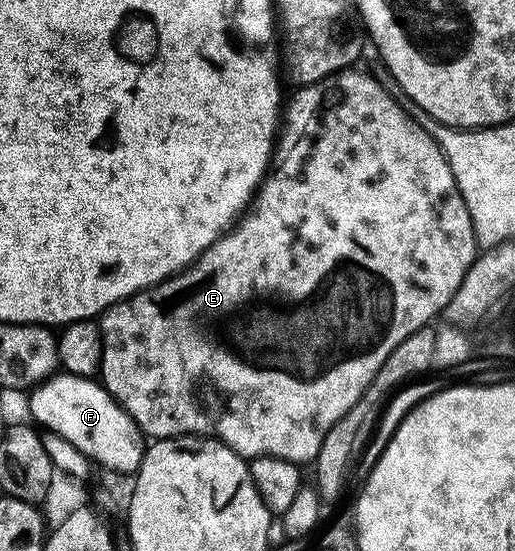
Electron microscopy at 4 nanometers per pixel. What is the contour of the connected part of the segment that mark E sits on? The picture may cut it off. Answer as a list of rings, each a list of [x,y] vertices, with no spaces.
[[[343,69],[343,70],[341,70],[341,71],[339,71],[339,72],[338,72],[338,74],[337,74],[337,75],[330,75],[330,76],[328,76],[328,78],[326,78],[326,79],[322,79],[322,80],[321,80],[321,81],[319,81],[319,83],[311,83],[311,84],[310,84],[310,86],[309,86],[309,87],[299,87],[299,88],[297,88],[297,90],[295,90],[295,91],[294,91],[294,92],[293,92],[293,93],[294,93],[294,94],[295,94],[295,95],[294,95],[294,96],[292,96],[292,97],[291,97],[291,99],[290,99],[290,104],[288,104],[288,105],[287,105],[287,107],[286,107],[286,104],[285,104],[285,107],[284,107],[284,118],[283,118],[283,119],[282,119],[282,120],[281,120],[281,123],[280,123],[280,134],[279,134],[279,135],[278,135],[278,136],[277,136],[277,139],[276,139],[276,150],[275,150],[275,151],[274,151],[274,152],[273,152],[273,155],[272,155],[272,159],[273,159],[273,162],[274,162],[274,164],[275,164],[275,163],[276,163],[276,162],[278,162],[278,164],[276,164],[276,165],[275,165],[275,167],[274,167],[274,164],[273,164],[273,167],[272,167],[272,170],[271,170],[271,171],[270,171],[270,172],[269,172],[269,174],[267,174],[267,175],[266,175],[266,176],[265,176],[265,178],[263,178],[263,179],[262,179],[262,180],[261,180],[261,183],[260,183],[260,186],[259,186],[259,187],[258,187],[258,188],[257,188],[257,191],[256,191],[256,194],[255,194],[255,195],[254,195],[254,196],[253,196],[253,199],[252,199],[252,202],[251,202],[251,203],[250,203],[250,204],[249,204],[249,207],[248,207],[248,210],[247,210],[247,211],[246,211],[246,212],[245,212],[245,214],[243,214],[243,215],[242,215],[242,216],[241,216],[241,218],[239,218],[239,219],[238,219],[238,220],[237,220],[237,222],[235,222],[235,223],[234,223],[234,224],[233,224],[233,226],[231,226],[231,227],[230,227],[230,228],[229,228],[229,230],[227,230],[227,231],[226,231],[226,232],[225,232],[225,233],[223,233],[223,234],[221,234],[221,235],[219,235],[219,236],[218,236],[218,239],[217,239],[217,241],[216,241],[216,242],[214,242],[214,244],[213,244],[213,245],[211,245],[211,247],[210,247],[210,248],[209,248],[209,249],[207,249],[207,250],[206,250],[206,252],[205,252],[205,253],[204,253],[204,254],[202,254],[202,255],[200,255],[200,256],[198,256],[198,258],[197,258],[197,260],[196,260],[196,261],[195,261],[195,262],[193,262],[193,263],[191,263],[191,264],[190,264],[190,266],[189,266],[189,267],[187,267],[187,268],[185,268],[185,269],[183,269],[183,270],[181,270],[181,271],[179,271],[179,272],[177,272],[177,273],[175,273],[175,274],[173,274],[173,275],[171,275],[171,276],[170,276],[170,278],[169,278],[169,279],[163,279],[163,280],[162,280],[162,282],[160,282],[160,283],[155,283],[155,284],[154,284],[154,286],[153,286],[153,287],[147,287],[147,288],[146,288],[146,290],[145,290],[145,291],[138,291],[138,292],[136,292],[136,293],[135,293],[135,295],[132,295],[132,296],[129,296],[129,297],[127,297],[127,298],[124,298],[124,299],[120,299],[120,300],[118,300],[118,302],[117,302],[117,303],[113,303],[113,305],[112,305],[112,306],[110,306],[110,307],[107,307],[107,308],[106,308],[106,310],[105,310],[105,311],[103,311],[103,312],[102,312],[102,314],[101,314],[101,316],[100,316],[100,326],[101,326],[101,329],[102,329],[102,369],[101,369],[101,372],[100,372],[100,382],[101,382],[101,384],[102,384],[102,386],[103,386],[103,387],[105,387],[105,388],[106,388],[106,392],[107,392],[107,393],[108,393],[108,394],[109,394],[109,395],[111,395],[111,397],[112,397],[112,398],[114,398],[114,400],[116,400],[116,402],[118,402],[118,404],[119,404],[119,405],[120,405],[120,406],[121,406],[121,407],[122,407],[122,408],[124,408],[124,410],[126,410],[126,411],[127,411],[127,413],[128,413],[128,414],[130,414],[130,415],[131,415],[131,416],[132,416],[132,418],[133,418],[133,419],[135,419],[135,421],[137,421],[137,422],[138,422],[138,428],[139,428],[139,429],[140,429],[140,430],[141,430],[141,431],[142,431],[142,432],[143,432],[143,433],[145,433],[145,434],[146,434],[146,435],[147,435],[147,436],[150,436],[150,435],[152,435],[152,436],[150,436],[150,437],[153,437],[153,438],[154,438],[154,439],[155,439],[155,440],[159,440],[159,439],[170,439],[170,438],[172,438],[172,437],[174,437],[174,436],[189,436],[189,435],[190,435],[190,434],[191,434],[191,431],[192,431],[192,429],[190,429],[190,415],[191,415],[191,419],[192,419],[192,404],[191,404],[191,401],[190,401],[190,394],[189,394],[189,393],[188,393],[188,389],[187,389],[187,385],[188,385],[188,379],[189,379],[189,378],[191,378],[191,377],[193,377],[193,376],[194,376],[194,375],[203,375],[203,374],[204,374],[204,373],[205,373],[205,374],[206,374],[206,375],[210,375],[210,376],[215,376],[215,377],[217,377],[217,378],[218,378],[218,380],[221,380],[221,384],[222,384],[222,387],[223,387],[223,388],[225,388],[225,389],[226,389],[226,390],[227,390],[227,391],[228,391],[228,396],[229,396],[229,398],[230,398],[230,403],[232,403],[232,405],[234,405],[234,407],[238,407],[238,409],[244,409],[244,411],[246,411],[246,417],[238,417],[238,415],[232,415],[232,417],[229,417],[229,418],[227,418],[227,419],[224,419],[224,427],[222,427],[222,429],[221,429],[221,432],[222,432],[222,433],[223,433],[223,437],[222,437],[222,439],[228,439],[228,440],[229,440],[229,447],[230,447],[230,448],[231,448],[231,449],[232,449],[232,450],[234,450],[234,451],[235,451],[235,453],[236,453],[236,454],[237,454],[237,455],[240,455],[240,456],[243,456],[243,457],[245,457],[245,458],[246,458],[246,459],[247,459],[247,460],[252,460],[252,459],[255,459],[255,458],[256,458],[256,457],[260,457],[260,456],[261,456],[261,455],[271,455],[271,456],[272,456],[272,457],[280,457],[280,458],[281,458],[281,459],[287,459],[287,460],[288,460],[288,461],[292,461],[292,462],[293,462],[293,463],[297,463],[297,464],[299,464],[299,465],[310,465],[310,464],[313,464],[313,461],[314,461],[314,458],[315,458],[315,457],[317,457],[317,455],[318,455],[318,454],[319,454],[319,453],[320,453],[320,445],[324,445],[324,437],[328,437],[328,429],[332,429],[332,425],[336,425],[336,421],[340,421],[340,417],[344,417],[344,413],[348,413],[348,409],[352,409],[352,405],[356,405],[356,401],[360,401],[360,397],[361,397],[361,396],[362,396],[362,394],[363,394],[363,393],[364,393],[364,389],[368,389],[368,385],[369,385],[369,384],[370,384],[370,382],[371,382],[371,381],[372,381],[372,377],[376,377],[376,373],[377,373],[377,372],[378,372],[378,370],[379,370],[379,369],[380,369],[380,365],[384,365],[384,361],[385,361],[385,360],[386,360],[386,358],[387,358],[387,357],[388,357],[388,353],[392,353],[392,349],[396,349],[396,345],[400,345],[400,341],[404,341],[404,337],[408,337],[408,336],[409,336],[409,335],[411,335],[411,334],[412,334],[412,333],[416,333],[416,329],[420,329],[420,328],[421,328],[421,327],[424,327],[424,326],[427,326],[427,324],[429,324],[429,323],[430,323],[430,322],[431,322],[431,321],[434,321],[434,320],[430,320],[430,319],[434,319],[434,318],[436,318],[436,317],[437,317],[437,315],[439,315],[439,316],[441,316],[441,315],[442,315],[442,314],[443,314],[443,312],[445,312],[445,309],[446,309],[446,306],[447,306],[447,305],[448,305],[448,301],[452,301],[452,297],[453,297],[453,296],[454,296],[454,294],[455,294],[455,293],[456,293],[456,289],[460,289],[460,281],[464,281],[464,273],[468,273],[468,269],[469,269],[469,268],[470,268],[470,266],[472,266],[472,264],[473,264],[473,263],[474,263],[474,260],[475,260],[475,259],[477,259],[477,258],[478,258],[478,256],[479,256],[479,254],[480,254],[480,248],[479,248],[479,245],[478,245],[478,238],[476,238],[476,237],[475,237],[475,236],[474,236],[474,226],[473,226],[473,225],[472,225],[472,217],[471,217],[471,216],[470,216],[470,214],[469,214],[469,213],[468,213],[468,205],[464,205],[464,197],[463,197],[463,196],[462,196],[462,194],[461,194],[461,193],[460,193],[460,189],[459,189],[459,188],[458,188],[458,186],[457,186],[457,185],[456,185],[456,181],[455,181],[455,180],[454,180],[454,174],[453,174],[453,173],[452,173],[452,169],[451,169],[451,168],[450,168],[450,166],[449,166],[449,165],[448,165],[448,161],[447,161],[447,160],[446,160],[446,155],[445,155],[445,154],[444,154],[444,153],[443,153],[443,151],[442,151],[442,146],[440,146],[440,144],[438,144],[438,142],[436,142],[436,140],[434,140],[434,138],[432,138],[432,136],[430,136],[430,135],[429,135],[429,134],[428,134],[428,132],[427,132],[427,131],[425,131],[425,130],[424,130],[424,129],[423,129],[423,127],[421,127],[421,126],[420,126],[420,124],[419,124],[419,123],[418,123],[418,120],[417,120],[417,118],[414,118],[414,117],[411,117],[411,116],[410,116],[410,119],[409,119],[409,117],[408,117],[408,116],[406,116],[406,111],[405,111],[405,109],[404,109],[404,108],[402,108],[402,107],[401,107],[401,105],[400,105],[400,104],[398,104],[398,103],[397,103],[397,101],[396,101],[396,100],[394,100],[394,99],[393,99],[393,97],[392,97],[392,96],[390,96],[390,95],[389,95],[389,93],[388,93],[388,92],[386,92],[386,91],[385,91],[385,89],[384,89],[384,88],[382,88],[382,87],[381,87],[381,85],[380,85],[380,84],[378,84],[378,83],[377,83],[377,81],[376,81],[376,80],[374,80],[374,79],[373,79],[373,77],[372,77],[372,76],[370,76],[370,75],[365,75],[365,73],[364,73],[364,72],[362,72],[362,71],[354,71],[354,70],[355,70],[355,69]]]

